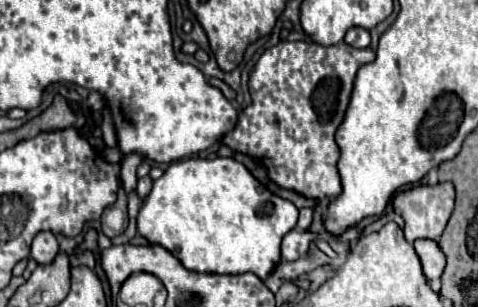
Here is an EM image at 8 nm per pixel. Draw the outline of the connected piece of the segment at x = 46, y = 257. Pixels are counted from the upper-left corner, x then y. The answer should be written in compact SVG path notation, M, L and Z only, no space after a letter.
M43 231L39 233L33 243L31 243L31 259L41 263L41 265L49 265L53 263L53 259L57 257L59 253L59 245L57 245L57 239L53 233L49 231Z

